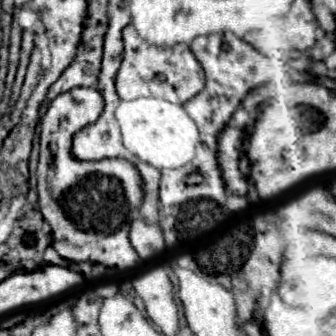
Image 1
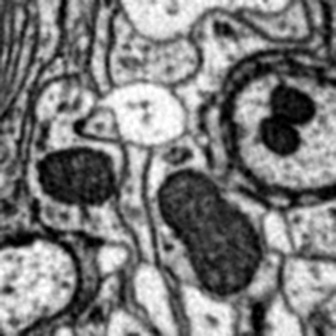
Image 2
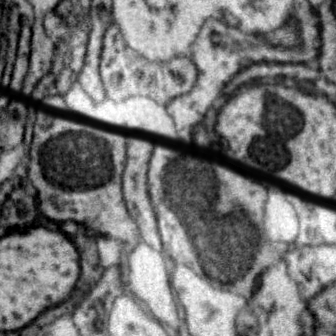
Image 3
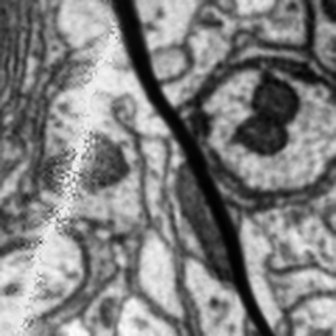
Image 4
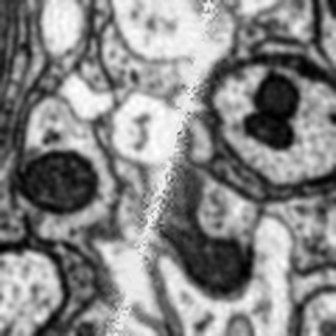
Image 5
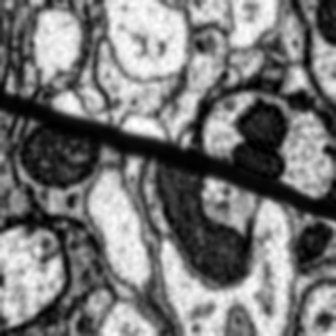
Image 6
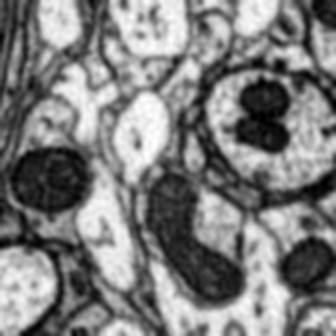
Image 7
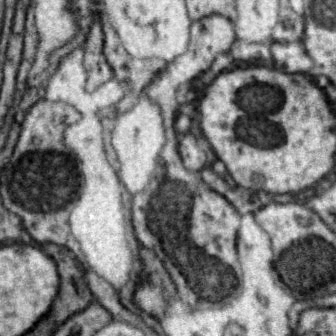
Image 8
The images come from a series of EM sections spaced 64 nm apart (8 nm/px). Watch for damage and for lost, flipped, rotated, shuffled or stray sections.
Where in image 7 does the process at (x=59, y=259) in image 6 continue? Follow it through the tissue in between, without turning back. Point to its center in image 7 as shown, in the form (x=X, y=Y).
(x=8, y=292)

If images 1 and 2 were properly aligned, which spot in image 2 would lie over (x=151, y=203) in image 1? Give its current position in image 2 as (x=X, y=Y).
(x=140, y=176)

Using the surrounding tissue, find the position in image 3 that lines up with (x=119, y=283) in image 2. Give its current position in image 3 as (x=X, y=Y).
(x=123, y=270)

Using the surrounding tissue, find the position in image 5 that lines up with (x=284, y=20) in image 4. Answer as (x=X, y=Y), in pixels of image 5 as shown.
(x=295, y=16)

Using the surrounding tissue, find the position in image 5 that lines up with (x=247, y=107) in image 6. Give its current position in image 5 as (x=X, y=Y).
(x=255, y=78)

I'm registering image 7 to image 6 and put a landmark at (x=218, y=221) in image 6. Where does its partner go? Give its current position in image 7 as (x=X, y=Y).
(x=212, y=245)

